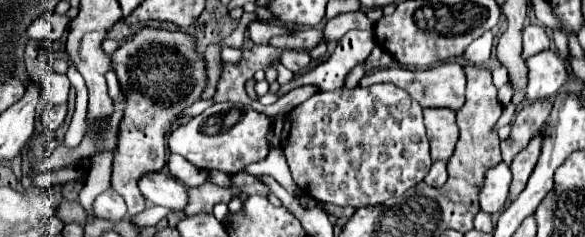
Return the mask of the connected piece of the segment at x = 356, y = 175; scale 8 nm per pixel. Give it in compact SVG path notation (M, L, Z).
M390 83L318 91L284 119L282 151L294 183L306 195L354 209L404 195L432 167L422 107Z

